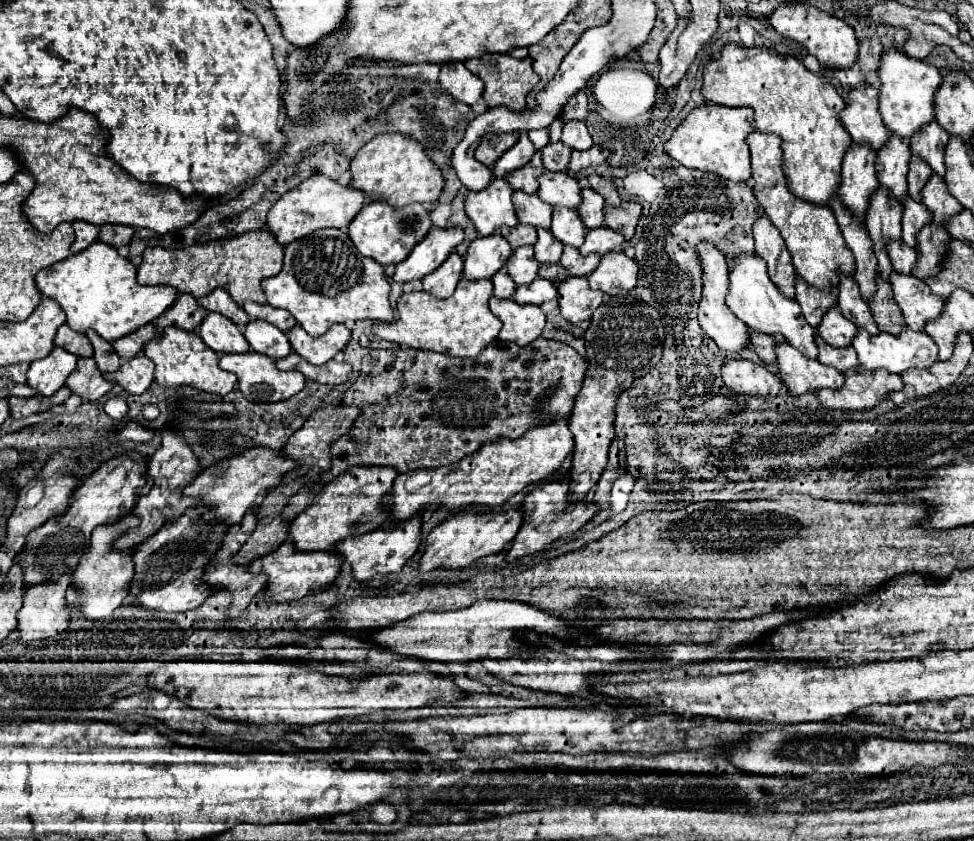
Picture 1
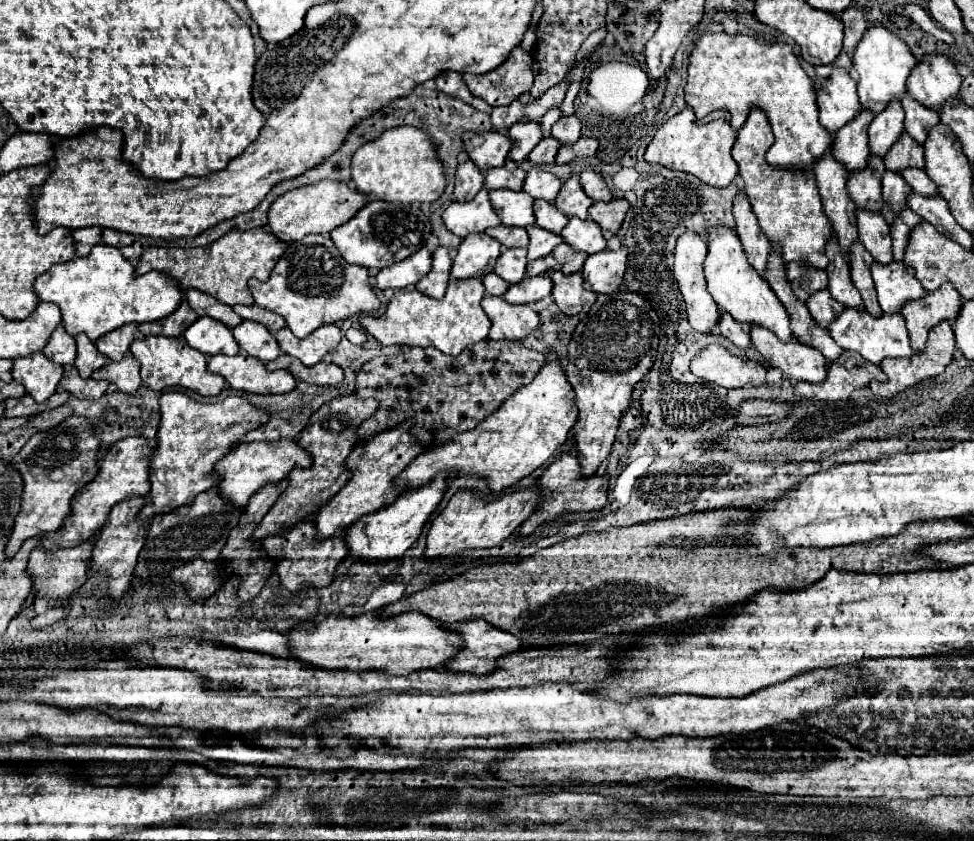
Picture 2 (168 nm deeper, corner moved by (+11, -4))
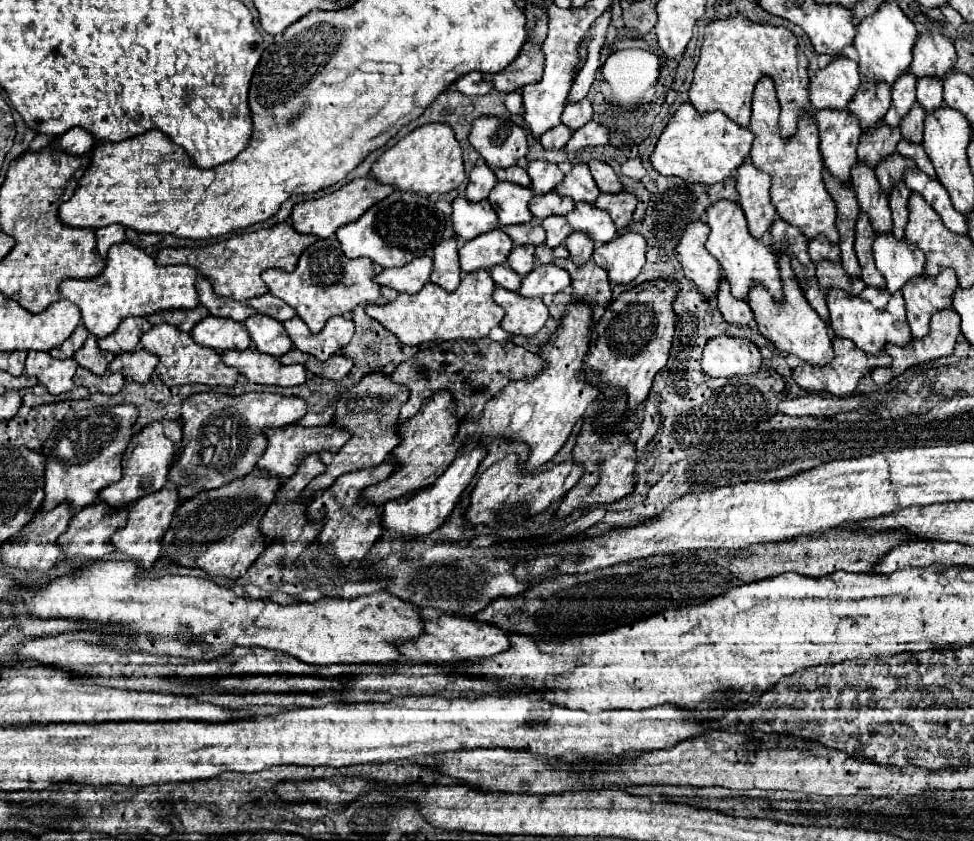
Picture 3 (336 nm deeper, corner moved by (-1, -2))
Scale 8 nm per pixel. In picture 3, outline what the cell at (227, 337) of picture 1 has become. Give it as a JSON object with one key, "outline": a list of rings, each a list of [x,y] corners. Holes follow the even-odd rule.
{"outline":[[[205,317],[195,325],[191,331],[191,337],[199,341],[199,345],[213,347],[219,353],[235,349],[235,351],[245,351],[251,347],[251,339],[243,323],[237,323],[233,319],[221,319],[221,317]]]}

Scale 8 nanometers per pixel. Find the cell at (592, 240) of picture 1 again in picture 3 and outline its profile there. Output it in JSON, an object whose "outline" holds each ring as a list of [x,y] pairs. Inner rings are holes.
{"outline":[[[577,203],[575,211],[567,215],[567,221],[573,227],[573,231],[585,233],[597,245],[609,243],[617,237],[617,229],[615,229],[611,217],[605,211],[593,207],[589,203]]]}

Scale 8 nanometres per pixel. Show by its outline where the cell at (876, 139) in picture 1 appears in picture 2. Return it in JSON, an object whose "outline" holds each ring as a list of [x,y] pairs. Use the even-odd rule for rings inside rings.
{"outline":[[[833,69],[825,83],[817,89],[819,123],[827,131],[839,131],[863,107],[857,99],[857,83],[845,69]]]}

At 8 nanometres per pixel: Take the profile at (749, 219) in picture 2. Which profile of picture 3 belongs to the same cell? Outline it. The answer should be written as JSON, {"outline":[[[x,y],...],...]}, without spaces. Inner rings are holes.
{"outline":[[[745,161],[737,171],[739,203],[749,223],[749,233],[755,239],[765,237],[777,219],[777,213],[769,201],[771,179],[767,173],[755,169],[753,163]]]}

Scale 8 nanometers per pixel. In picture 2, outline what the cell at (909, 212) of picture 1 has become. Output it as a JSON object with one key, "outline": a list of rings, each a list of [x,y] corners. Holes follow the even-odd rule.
{"outline":[[[885,171],[881,179],[881,189],[883,189],[883,201],[885,201],[881,215],[887,219],[887,223],[891,223],[897,217],[897,213],[905,207],[905,197],[909,195],[911,187],[905,183],[901,173]]]}

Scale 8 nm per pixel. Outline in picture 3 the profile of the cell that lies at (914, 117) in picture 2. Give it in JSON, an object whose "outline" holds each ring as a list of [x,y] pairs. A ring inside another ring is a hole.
{"outline":[[[929,77],[919,79],[919,81],[917,81],[917,103],[919,103],[927,113],[933,113],[935,109],[941,109],[941,107],[945,105],[941,81],[929,79]]]}

